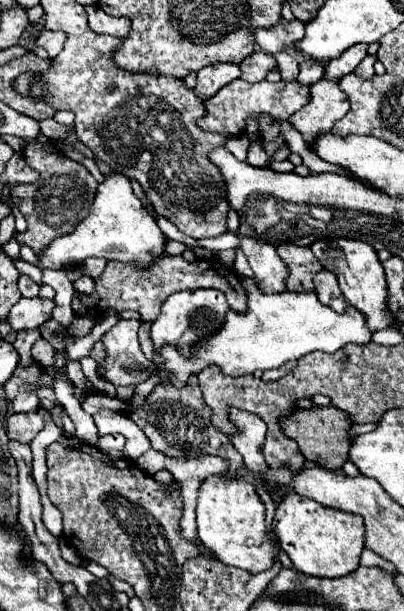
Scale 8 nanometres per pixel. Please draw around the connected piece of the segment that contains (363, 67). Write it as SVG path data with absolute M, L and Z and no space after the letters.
M367 56L355 70L353 70L353 74L355 76L359 76L359 78L363 78L363 80L369 80L369 78L373 78L373 64L377 62L377 58L375 56Z

